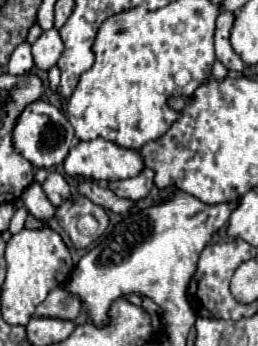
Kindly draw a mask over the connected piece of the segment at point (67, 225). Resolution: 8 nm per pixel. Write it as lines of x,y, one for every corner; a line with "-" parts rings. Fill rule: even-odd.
73,194
69,200
65,200
57,208
53,218
39,220
39,218
27,214
25,228
39,230
45,226
59,232
62,237
69,238
73,247
87,248
107,230
109,216
107,216
106,210
99,208
97,204
91,204
91,200
87,200
83,194
-
83,215
91,215
98,222
98,227
89,235
82,233
78,228
79,218

